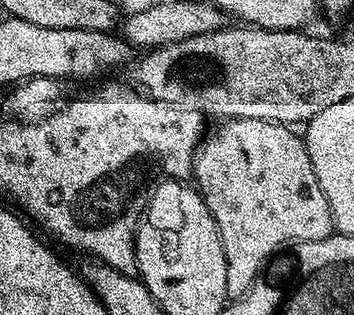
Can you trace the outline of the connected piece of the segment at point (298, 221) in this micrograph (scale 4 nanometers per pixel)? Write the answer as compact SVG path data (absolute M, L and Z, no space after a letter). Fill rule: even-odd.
M230 120L219 127L220 133L197 151L194 184L210 214L214 214L214 222L222 238L222 250L226 254L226 290L229 297L239 298L246 295L248 287L273 256L293 244L333 235L334 225L326 194L322 194L322 186L318 186L303 135L296 133L295 136L289 125L272 124L268 120Z

